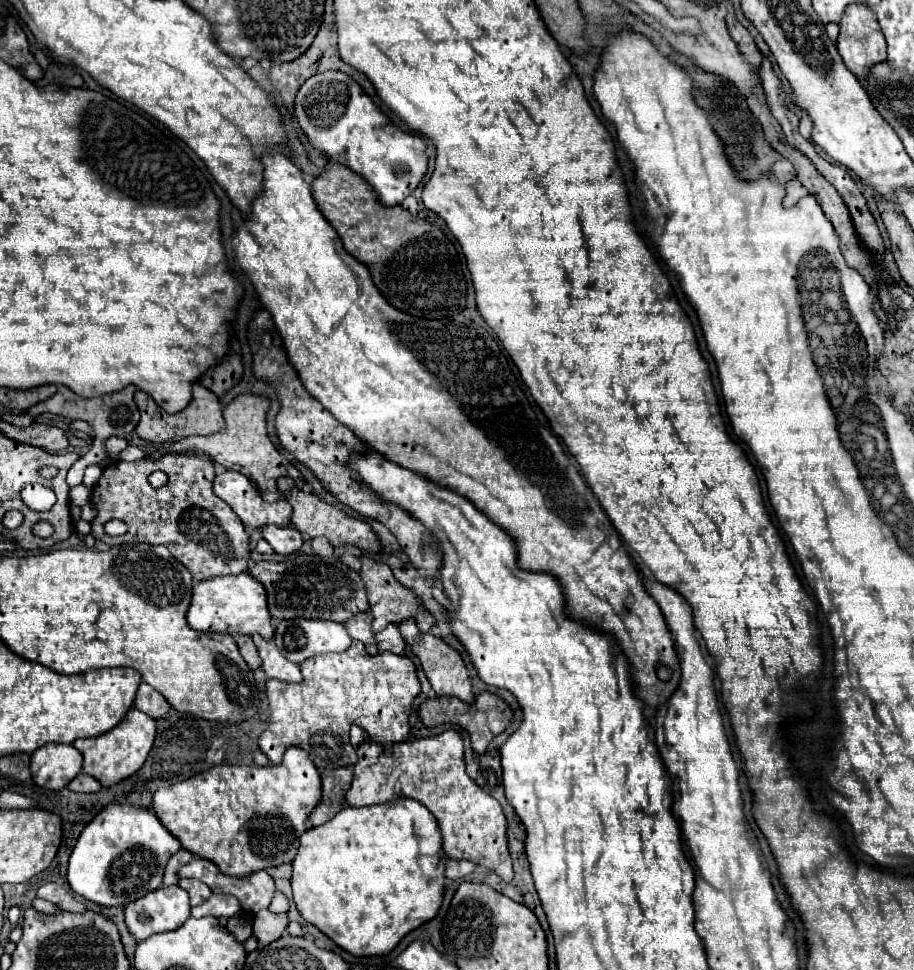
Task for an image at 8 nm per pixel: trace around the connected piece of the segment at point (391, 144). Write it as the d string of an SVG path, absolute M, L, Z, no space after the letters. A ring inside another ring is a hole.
M328 70L308 78L296 96L294 108L310 144L368 180L378 192L380 202L388 206L402 204L420 186L428 170L428 144L418 134L396 126L352 76L340 70Z

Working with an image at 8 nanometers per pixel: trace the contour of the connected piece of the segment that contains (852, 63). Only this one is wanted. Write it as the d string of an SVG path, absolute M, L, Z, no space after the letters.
M850 4L840 20L836 48L844 64L858 76L866 78L870 66L886 60L886 40L876 14L866 4Z

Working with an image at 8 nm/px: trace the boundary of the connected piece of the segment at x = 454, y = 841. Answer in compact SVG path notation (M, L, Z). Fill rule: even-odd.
M352 726L350 742L356 748L358 764L354 766L352 786L346 792L348 806L360 808L398 798L414 798L436 816L448 858L484 864L504 882L514 878L506 838L506 818L498 800L488 796L474 780L468 778L464 770L464 740L458 732L448 730L432 738L396 744L392 748L394 760L390 760L390 752L384 746L372 742L360 726Z

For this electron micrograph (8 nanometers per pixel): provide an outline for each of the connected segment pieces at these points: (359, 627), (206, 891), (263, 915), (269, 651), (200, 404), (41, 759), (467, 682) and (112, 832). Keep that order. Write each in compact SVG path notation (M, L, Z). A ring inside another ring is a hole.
M364 612L360 616L354 616L352 620L348 620L344 624L348 628L348 634L354 638L354 640L360 640L364 642L366 650L370 654L378 654L378 646L376 646L376 638L374 638L374 632L372 632L372 614L370 612Z
M182 878L182 880L178 882L178 886L184 888L184 890L190 894L190 904L192 904L192 906L204 902L204 900L212 894L210 888L208 888L204 882L200 882L200 880L188 880L188 878Z
M260 910L254 916L254 936L258 938L258 946L266 948L274 940L278 940L288 926L288 914L272 914L270 910Z
M252 636L252 638L258 648L258 654L262 658L262 670L268 674L268 678L276 678L276 680L284 680L284 682L302 680L300 666L286 660L274 642L266 642L266 640L262 640L262 636Z
M194 384L192 394L194 394L194 398L188 404L188 408L184 408L178 414L166 414L160 406L156 406L156 402L146 392L138 390L136 392L136 404L140 408L142 418L140 418L140 424L136 426L136 434L142 440L148 440L148 442L174 442L174 438L182 440L182 438L188 438L188 436L194 436L194 434L220 432L224 428L224 418L220 418L220 400L218 400L218 396L214 392L210 392L208 388L204 388L202 384Z
M46 744L32 754L32 780L48 790L62 790L82 770L82 754L72 744Z
M422 634L418 644L412 646L412 652L420 658L426 678L438 696L458 696L474 704L472 680L462 656L454 648L434 634Z
M108 804L102 808L82 830L68 864L68 882L72 890L96 904L102 906L126 906L148 892L154 892L162 884L164 868L172 854L180 850L180 842L160 824L154 812L146 808L138 808L132 804Z

